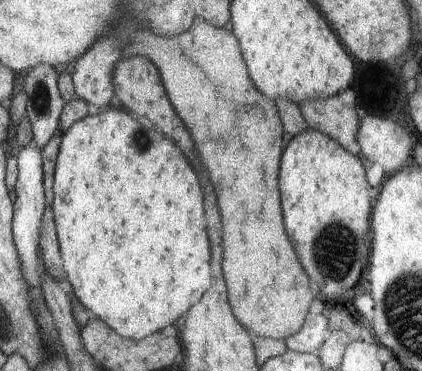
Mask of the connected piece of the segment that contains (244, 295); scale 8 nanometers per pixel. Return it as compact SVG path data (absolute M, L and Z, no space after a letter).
M196 18L186 32L174 38L154 38L154 34L136 32L131 33L126 40L127 54L144 56L156 68L169 104L179 120L184 122L206 170L210 172L210 182L216 190L222 218L222 272L234 318L251 336L269 339L285 339L292 336L300 330L314 295L308 288L308 278L300 268L282 228L276 188L278 162L282 152L282 128L274 102L256 92L256 88L248 80L236 37L230 32L226 34L224 28L214 28L208 22Z

